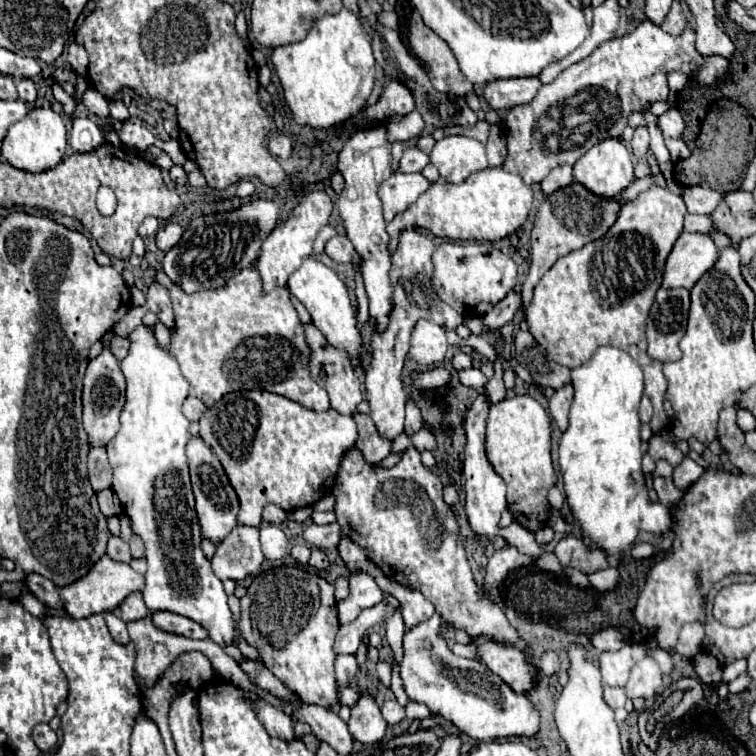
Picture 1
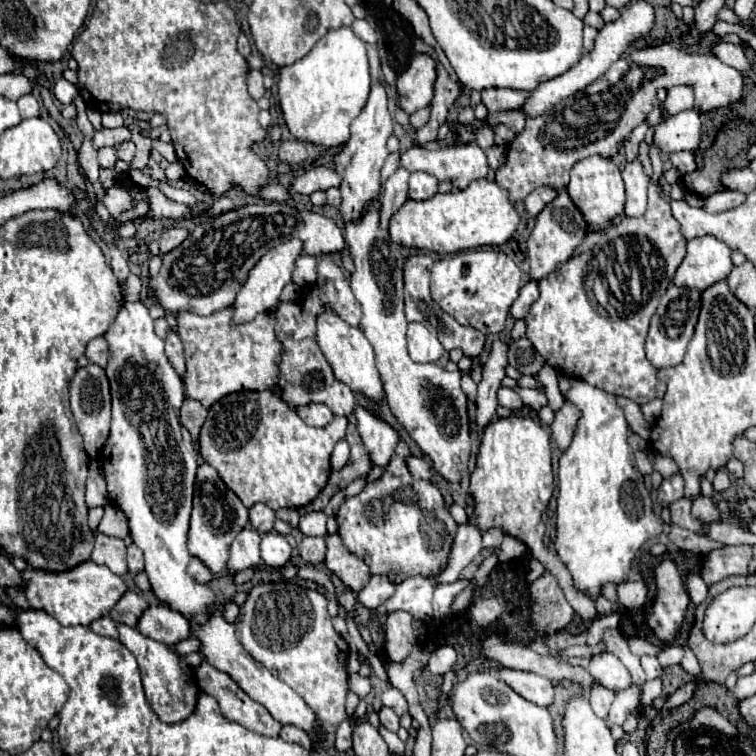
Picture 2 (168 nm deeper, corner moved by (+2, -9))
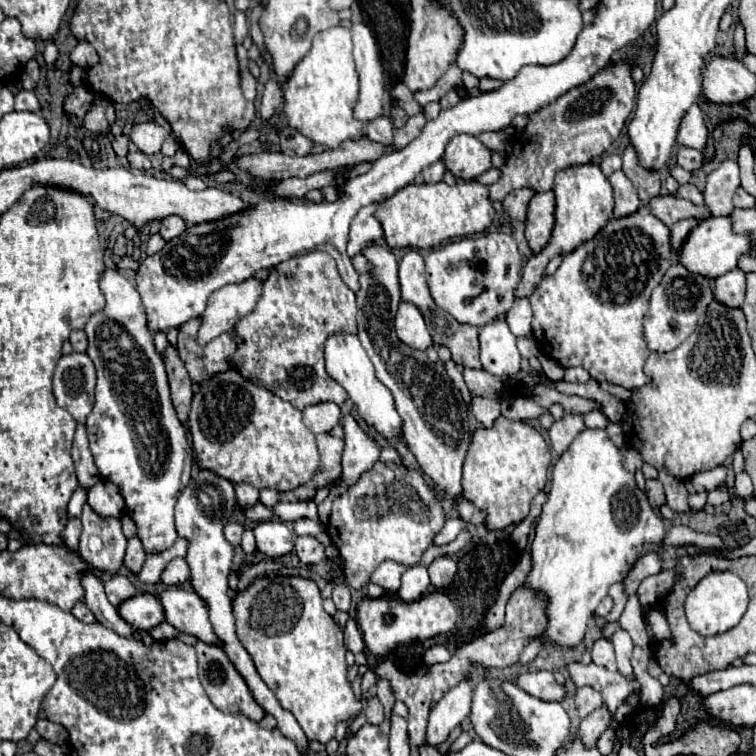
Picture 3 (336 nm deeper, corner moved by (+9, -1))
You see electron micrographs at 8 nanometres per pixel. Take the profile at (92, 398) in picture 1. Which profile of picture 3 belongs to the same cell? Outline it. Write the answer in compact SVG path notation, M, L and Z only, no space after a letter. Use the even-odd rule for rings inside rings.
M85 353L63 355L53 373L53 395L77 423L85 423L95 401L95 367Z

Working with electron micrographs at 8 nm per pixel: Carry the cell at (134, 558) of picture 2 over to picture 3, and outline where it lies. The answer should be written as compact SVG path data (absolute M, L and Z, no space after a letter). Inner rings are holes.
M131 537L129 543L127 543L127 553L125 553L123 565L127 569L131 569L133 573L139 573L143 563L145 563L145 557L147 557L147 553L145 553L145 549L141 545L141 539L139 537Z

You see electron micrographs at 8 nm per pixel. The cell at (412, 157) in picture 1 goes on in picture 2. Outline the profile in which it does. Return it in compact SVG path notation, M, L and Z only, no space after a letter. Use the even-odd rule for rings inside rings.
M400 167L394 175L388 177L384 183L384 193L382 193L382 211L380 211L380 225L388 229L390 217L404 205L408 199L408 177L410 171Z

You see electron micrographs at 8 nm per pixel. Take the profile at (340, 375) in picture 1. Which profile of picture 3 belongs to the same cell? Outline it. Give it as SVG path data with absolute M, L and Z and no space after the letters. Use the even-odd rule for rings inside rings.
M311 251L305 255L291 257L285 263L279 263L269 277L263 281L263 295L257 303L257 307L243 317L233 327L233 337L239 339L239 345L235 353L227 359L243 379L267 387L273 395L289 401L297 409L305 409L307 405L333 401L337 405L343 405L347 399L345 389L335 383L327 371L325 371L325 359L323 349L327 337L335 333L357 333L357 305L355 305L355 293L343 283L337 263L331 255L325 251Z

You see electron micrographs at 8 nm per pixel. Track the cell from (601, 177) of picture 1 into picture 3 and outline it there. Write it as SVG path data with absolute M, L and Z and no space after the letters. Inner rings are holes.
M587 163L587 165L575 165L559 171L555 175L555 227L551 233L551 239L547 247L543 247L539 253L531 255L527 265L523 267L521 283L515 291L517 297L529 297L539 281L543 279L543 271L547 263L557 255L567 255L575 251L581 243L593 239L611 219L613 215L613 189L609 185L609 179L601 173L599 165Z

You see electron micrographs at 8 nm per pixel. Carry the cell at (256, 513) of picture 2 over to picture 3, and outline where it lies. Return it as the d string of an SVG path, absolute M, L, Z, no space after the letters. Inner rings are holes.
M239 483L235 485L235 497L241 507L253 507L259 501L259 491L249 483Z

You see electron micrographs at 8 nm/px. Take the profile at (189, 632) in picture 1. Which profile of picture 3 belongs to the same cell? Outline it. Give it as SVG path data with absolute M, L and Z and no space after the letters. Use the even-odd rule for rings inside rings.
M135 595L117 607L121 619L131 623L137 631L151 631L157 623L165 621L163 607L155 595Z

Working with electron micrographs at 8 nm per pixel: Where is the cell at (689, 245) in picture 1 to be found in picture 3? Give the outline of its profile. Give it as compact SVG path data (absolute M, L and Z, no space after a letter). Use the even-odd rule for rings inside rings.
M713 217L707 221L701 221L691 235L687 237L685 245L679 251L679 261L691 271L699 273L707 279L717 279L719 275L725 275L727 271L737 267L737 261L741 255L751 253L751 239L745 233L735 233L731 217Z

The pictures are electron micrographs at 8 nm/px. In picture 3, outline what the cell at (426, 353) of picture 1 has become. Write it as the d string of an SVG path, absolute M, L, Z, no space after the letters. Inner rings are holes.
M407 301L399 303L397 315L395 315L395 333L405 345L413 349L425 351L427 347L433 345L431 333L423 321L421 311L413 303L407 303Z

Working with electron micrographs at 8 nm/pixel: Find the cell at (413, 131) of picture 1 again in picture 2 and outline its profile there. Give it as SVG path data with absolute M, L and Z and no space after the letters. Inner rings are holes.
M430 107L420 109L420 111L412 113L412 115L410 115L410 125L412 125L412 129L414 129L414 131L418 131L420 127L424 127L424 125L426 125L426 121L428 121L428 117L430 117Z

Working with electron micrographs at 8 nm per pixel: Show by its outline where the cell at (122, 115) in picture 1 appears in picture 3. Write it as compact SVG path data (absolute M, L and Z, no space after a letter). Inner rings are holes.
M133 151L133 153L127 155L127 159L129 159L129 165L131 165L131 167L141 169L141 171L151 171L151 161L149 161L149 157L147 157L145 153Z

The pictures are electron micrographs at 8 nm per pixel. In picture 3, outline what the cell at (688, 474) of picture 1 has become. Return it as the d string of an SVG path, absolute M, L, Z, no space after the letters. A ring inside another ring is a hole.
M653 479L653 481L647 481L647 487L645 487L645 493L647 493L647 499L653 507L661 507L665 505L665 493L663 493L663 485L661 481Z

